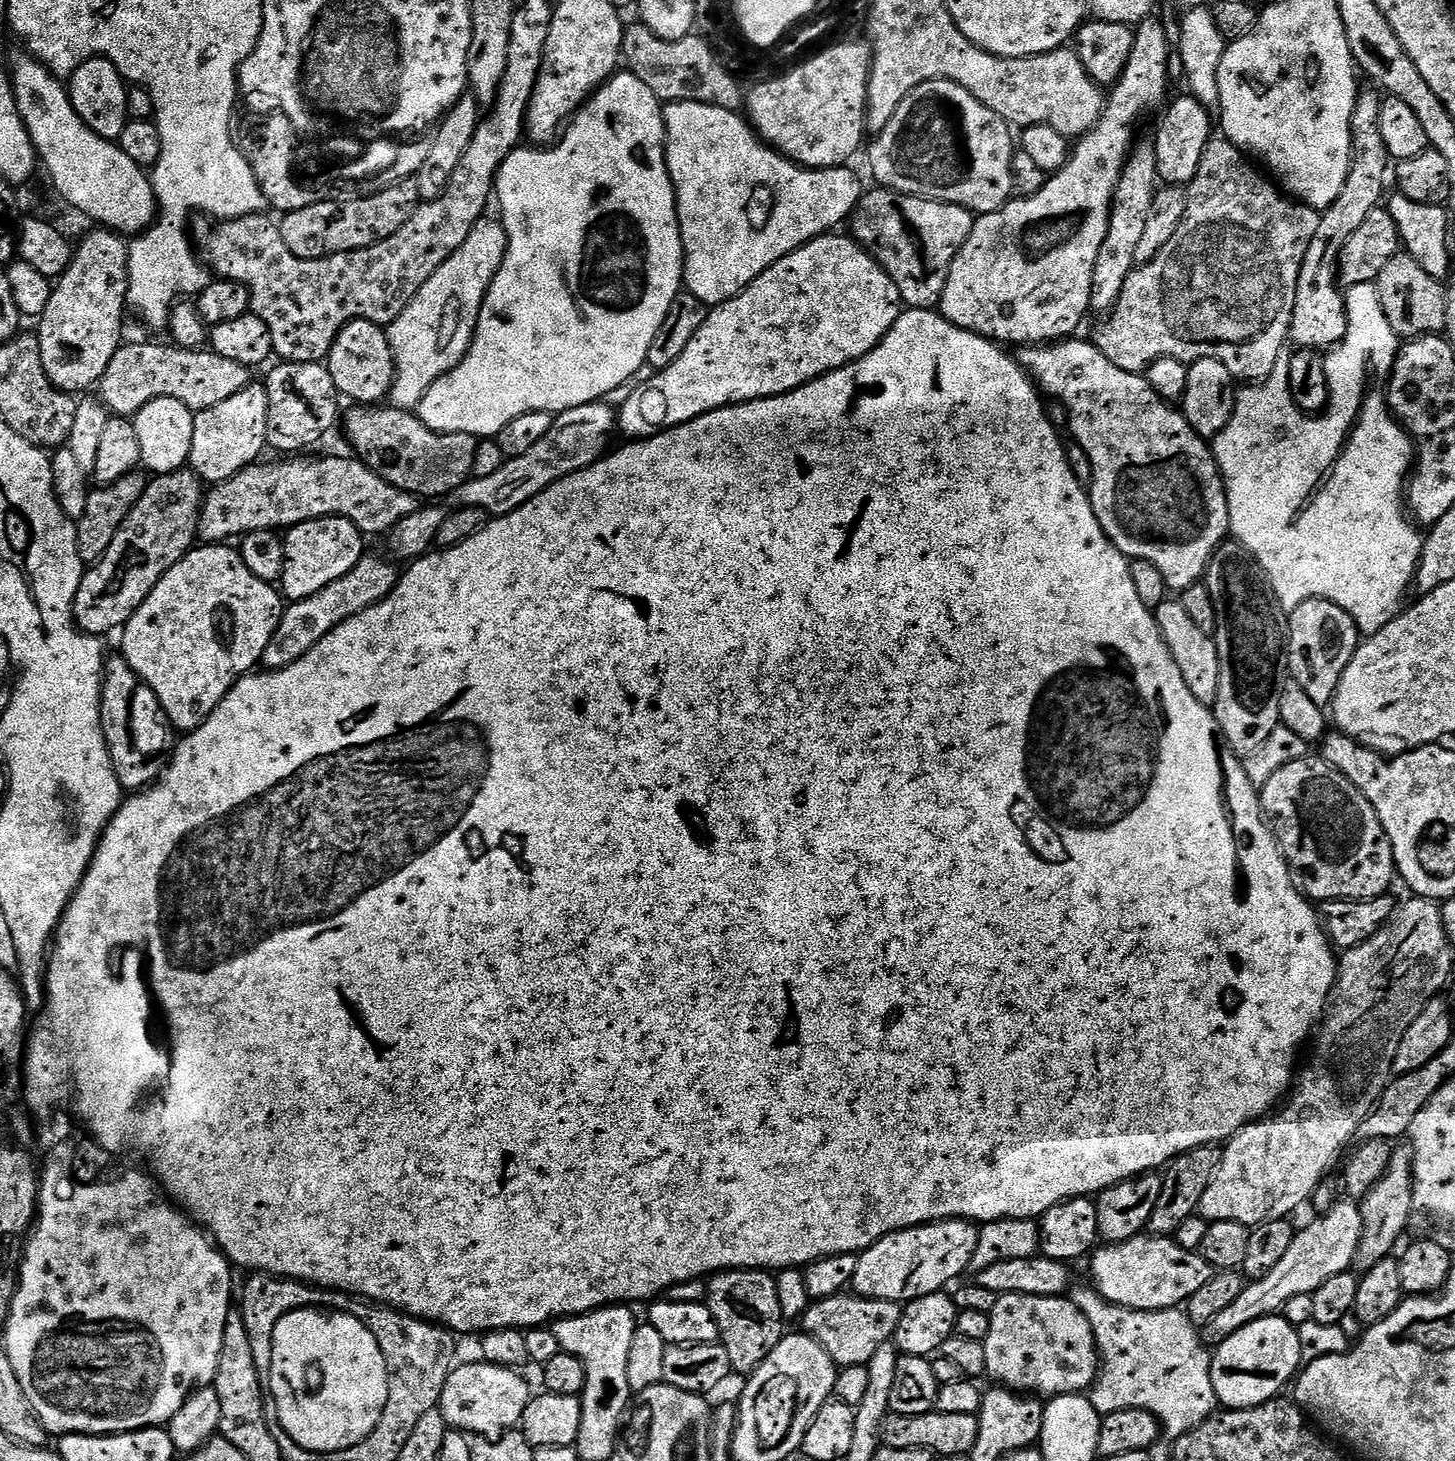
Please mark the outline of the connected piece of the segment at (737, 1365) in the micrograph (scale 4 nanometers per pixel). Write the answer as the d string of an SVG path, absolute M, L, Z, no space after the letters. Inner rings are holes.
M730 1268L726 1272L717 1272L707 1281L707 1305L714 1322L718 1322L719 1343L726 1346L730 1354L730 1366L733 1373L750 1374L782 1342L786 1335L786 1324L782 1306L778 1302L776 1277L771 1271L759 1268Z

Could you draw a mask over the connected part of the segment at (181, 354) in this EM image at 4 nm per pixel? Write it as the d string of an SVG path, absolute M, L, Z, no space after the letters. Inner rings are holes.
M125 343L110 358L106 374L102 374L98 385L98 399L112 416L135 417L146 402L154 398L178 398L194 414L234 398L238 390L253 383L253 373L242 362L222 358L222 354L211 350L178 348L171 343L165 344L128 344Z

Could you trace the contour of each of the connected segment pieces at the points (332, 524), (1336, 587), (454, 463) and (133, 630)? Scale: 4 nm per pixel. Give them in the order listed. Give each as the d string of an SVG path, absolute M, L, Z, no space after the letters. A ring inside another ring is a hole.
M323 516L295 524L283 533L282 539L284 572L278 584L283 599L288 602L305 600L310 598L310 594L318 594L318 590L330 586L330 582L338 582L338 578L342 578L342 574L350 574L366 554L364 533L354 526L354 522L341 516Z
M1359 284L1347 288L1344 292L1344 310L1348 316L1344 338L1324 356L1328 379L1328 407L1319 414L1301 412L1293 402L1292 392L1288 389L1288 369L1278 366L1264 380L1253 383L1251 386L1241 387L1237 391L1236 405L1230 422L1215 436L1210 447L1216 458L1216 464L1220 468L1220 476L1224 480L1231 535L1235 543L1244 547L1268 575L1268 581L1272 584L1274 594L1280 603L1280 609L1290 614L1307 600L1329 600L1334 602L1334 606L1346 610L1346 614L1354 618L1357 630L1365 637L1370 637L1378 634L1378 630L1382 630L1382 626L1389 624L1395 616L1399 616L1405 607L1404 595L1407 594L1408 588L1410 592L1416 579L1416 568L1420 564L1420 555L1424 549L1424 536L1421 529L1410 519L1405 504L1406 481L1414 467L1412 437L1400 427L1396 417L1388 411L1385 392L1388 375L1392 373L1392 367L1396 361L1398 337L1394 334L1394 330L1390 330L1390 322L1386 322L1386 314L1382 314L1375 284Z
M391 406L349 408L352 409L343 413L342 428L344 424L351 451L367 468L390 482L390 486L417 498L444 496L447 492L448 495L455 493L472 476L477 437L430 430L412 410Z
M204 542L193 547L173 568L166 570L142 606L138 606L135 614L128 619L122 629L122 655L144 685L154 690L164 711L164 719L177 733L187 734L202 726L202 722L206 722L206 718L210 718L210 714L226 698L233 684L263 661L266 646L270 646L270 638L274 638L274 630L278 630L282 622L285 607L281 593L273 585L262 582L262 578L254 578L235 547L224 542ZM219 608L228 608L232 615L232 641L228 648L220 641L220 632L216 629L216 611Z

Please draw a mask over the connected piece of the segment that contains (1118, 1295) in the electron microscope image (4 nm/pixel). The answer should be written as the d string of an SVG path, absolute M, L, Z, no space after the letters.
M1141 1234L1130 1238L1126 1242L1117 1244L1104 1244L1097 1247L1091 1253L1092 1260L1092 1280L1097 1292L1102 1298L1106 1298L1112 1304L1117 1304L1130 1310L1166 1310L1167 1308L1179 1308L1187 1305L1190 1297L1194 1295L1210 1278L1214 1275L1214 1269L1210 1262L1199 1252L1182 1250L1178 1242L1172 1236L1154 1236L1151 1234Z

